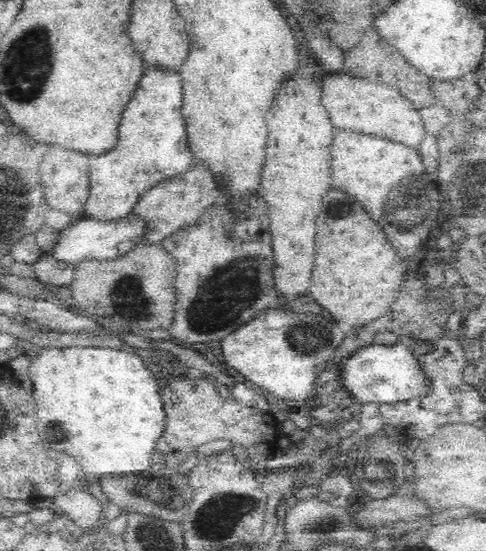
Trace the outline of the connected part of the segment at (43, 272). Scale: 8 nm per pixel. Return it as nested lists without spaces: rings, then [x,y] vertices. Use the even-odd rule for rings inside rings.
[[[53,255],[41,256],[30,271],[30,277],[37,279],[43,284],[53,286],[71,285],[71,268],[78,268],[76,263],[57,260]]]

